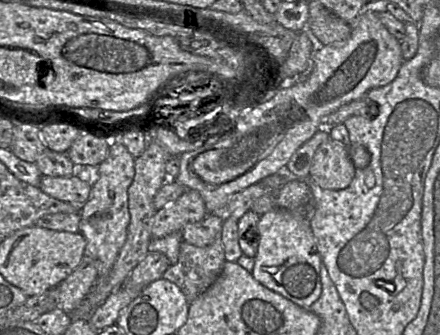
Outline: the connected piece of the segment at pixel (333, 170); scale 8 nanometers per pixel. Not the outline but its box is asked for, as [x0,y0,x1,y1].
[307,138,355,190]

